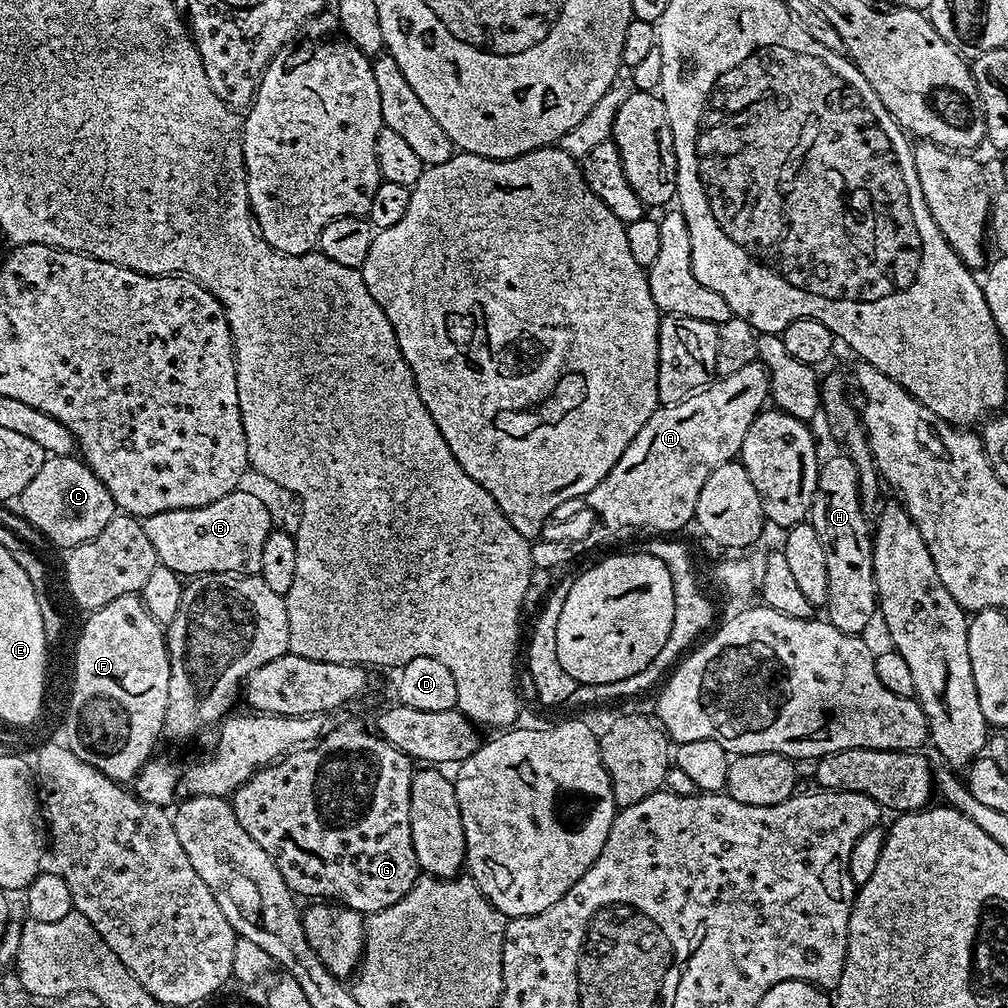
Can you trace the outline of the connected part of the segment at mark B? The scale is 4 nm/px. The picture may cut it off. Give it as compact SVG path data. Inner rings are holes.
M237 490L226 494L226 498L218 498L218 502L210 506L190 510L166 510L162 514L143 517L146 538L150 538L150 546L154 546L157 561L177 572L182 578L204 576L207 572L259 573L262 546L266 546L266 538L274 530L274 512L272 514L264 505L262 497L244 491Z

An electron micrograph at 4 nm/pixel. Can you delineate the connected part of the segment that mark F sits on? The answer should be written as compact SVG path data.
M136 594L114 598L114 602L106 602L106 606L89 611L87 616L76 644L76 681L68 700L63 739L82 762L94 766L103 776L126 784L135 781L142 765L153 759L156 743L162 740L170 694L168 637Z

